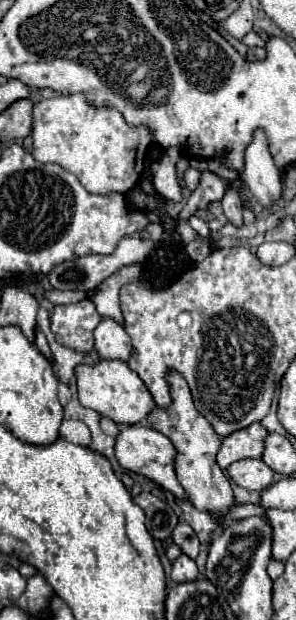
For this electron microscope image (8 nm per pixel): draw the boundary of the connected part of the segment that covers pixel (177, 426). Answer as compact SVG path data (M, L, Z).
M170 371L168 383L170 383L170 393L172 393L172 405L168 409L156 407L150 413L148 421L152 423L152 427L156 431L164 433L174 443L176 475L188 495L188 501L192 501L192 505L198 511L208 511L218 517L224 517L224 513L234 505L234 493L232 493L232 485L230 485L228 477L216 463L216 453L222 445L220 443L222 439L216 435L214 427L194 407L192 395L190 395L190 389L188 389L184 377L178 371Z

